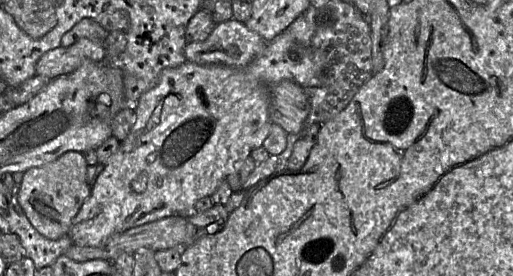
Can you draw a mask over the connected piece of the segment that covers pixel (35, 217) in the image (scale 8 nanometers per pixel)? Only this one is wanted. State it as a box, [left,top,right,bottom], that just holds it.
[18,151,92,240]

